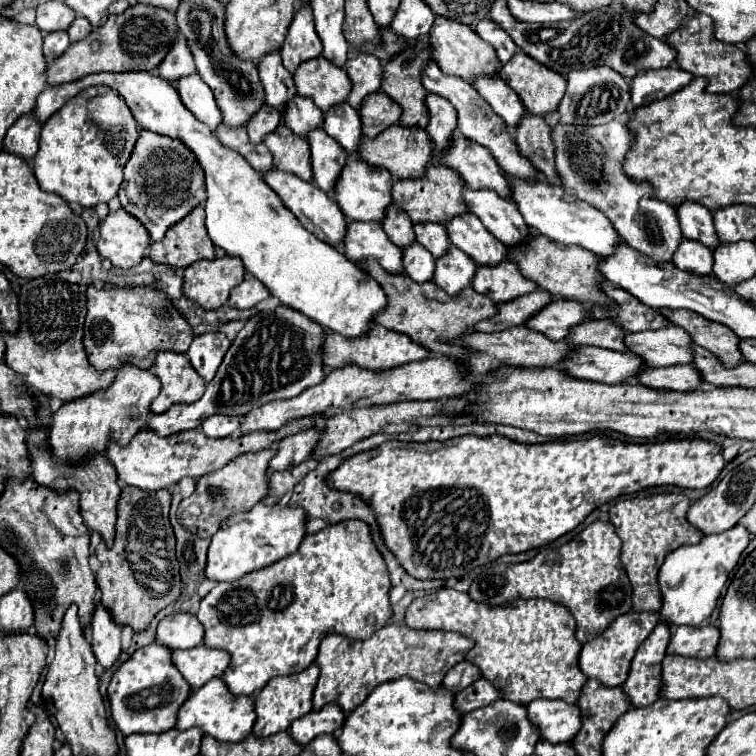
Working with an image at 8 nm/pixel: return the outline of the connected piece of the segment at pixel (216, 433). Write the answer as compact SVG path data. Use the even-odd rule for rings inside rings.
M212 415L202 423L202 431L214 439L234 435L238 427L240 427L238 417L226 417L226 415Z

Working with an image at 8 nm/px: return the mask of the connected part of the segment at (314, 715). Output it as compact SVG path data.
M330 703L330 705L322 707L320 711L310 711L308 715L304 715L304 719L296 719L296 723L292 723L292 727L290 727L290 735L300 745L306 745L316 735L338 731L342 727L344 719L346 719L346 713L336 703Z

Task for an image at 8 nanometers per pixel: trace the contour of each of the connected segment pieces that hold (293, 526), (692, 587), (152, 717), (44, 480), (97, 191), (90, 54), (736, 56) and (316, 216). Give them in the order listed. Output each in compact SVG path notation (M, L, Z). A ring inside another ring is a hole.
M264 501L256 503L250 511L230 515L218 533L212 537L208 549L206 577L216 581L234 581L242 575L268 567L288 555L292 555L306 535L306 515L302 507L292 505L266 505Z
M736 525L730 531L718 535L704 535L702 541L696 545L682 545L676 551L672 551L664 559L658 575L662 591L662 619L670 625L702 625L712 615L718 597L728 581L728 575L736 567L748 543L748 529Z
M160 643L138 649L126 663L120 665L108 687L112 719L126 737L132 733L162 733L172 729L176 725L178 709L190 693L192 687L188 687L188 681L172 663L172 649Z
M40 395L36 397L36 401L40 403L40 409L38 409L38 421L40 421L40 427L34 427L34 429L28 429L28 451L30 451L30 457L32 457L32 479L44 487L50 487L54 491L78 491L80 493L80 507L82 507L82 517L86 521L86 525L98 533L104 543L108 547L112 547L114 543L114 535L116 535L116 509L118 509L118 497L122 493L120 485L118 485L118 473L114 469L112 463L106 461L106 457L102 455L96 455L96 459L92 461L86 461L82 465L60 465L52 459L52 453L50 449L38 449L36 443L46 443L46 433L48 429L44 427L48 421L50 421L50 407L48 407L48 399L46 395Z
M94 85L72 97L60 111L56 111L42 127L40 149L34 157L34 175L40 187L48 193L60 195L68 203L80 203L82 207L96 207L98 203L108 203L116 197L122 185L122 169L132 155L134 143L138 139L138 125L128 111L124 99L106 85Z
M136 3L120 15L108 15L102 27L96 27L88 39L72 43L60 59L46 67L48 85L64 85L78 81L90 73L124 73L124 71L152 71L156 69L172 47L178 33L176 17L170 11Z
M696 15L696 17L702 21L702 33L688 35L686 29L680 27L676 33L670 33L668 37L664 37L664 41L672 49L676 49L676 63L680 69L692 73L694 77L706 77L708 79L708 85L706 85L708 93L736 93L754 75L746 53L742 49L738 49L736 45L720 43L714 37L712 21L706 15Z
M266 171L264 181L272 187L272 191L282 199L282 203L296 215L296 219L302 223L304 229L308 229L310 233L314 233L320 241L328 243L328 245L336 245L340 241L344 241L344 233L346 233L346 219L338 207L338 203L334 199L330 199L328 195L324 195L324 191L320 191L314 183L302 181L300 177L292 175L292 173L282 173L282 171Z

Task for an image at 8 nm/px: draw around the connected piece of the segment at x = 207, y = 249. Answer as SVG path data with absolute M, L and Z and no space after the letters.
M196 207L188 217L166 231L166 237L150 245L148 257L154 263L186 269L194 261L212 259L214 245L204 227L204 209Z

